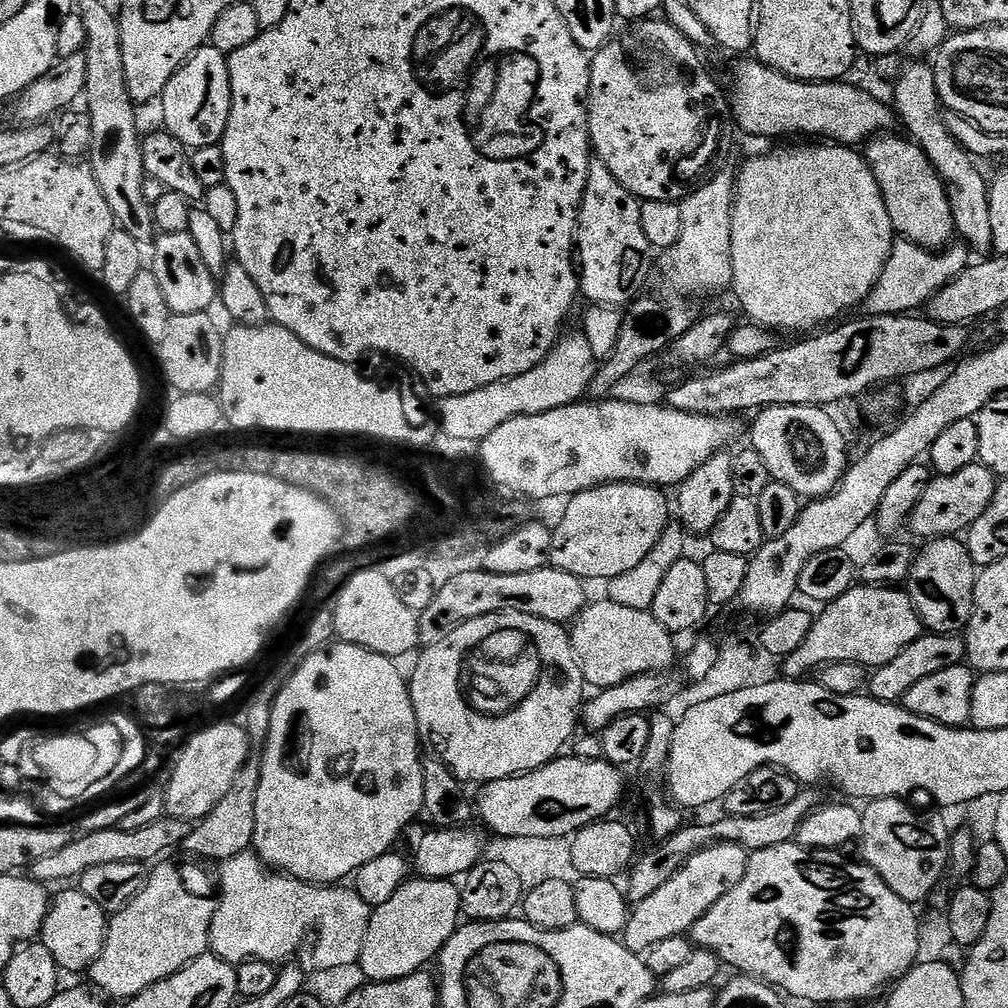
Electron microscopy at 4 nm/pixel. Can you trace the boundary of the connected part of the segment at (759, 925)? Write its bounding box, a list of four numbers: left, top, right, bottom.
[690,842,921,1004]

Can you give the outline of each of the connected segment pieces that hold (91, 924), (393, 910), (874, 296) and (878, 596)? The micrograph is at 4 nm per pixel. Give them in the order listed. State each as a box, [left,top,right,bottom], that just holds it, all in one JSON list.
[[38,886,109,973],[358,879,461,984],[866,238,969,316],[783,586,922,678]]

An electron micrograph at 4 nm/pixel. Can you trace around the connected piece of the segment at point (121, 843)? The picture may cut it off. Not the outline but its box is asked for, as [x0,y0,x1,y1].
[30,815,190,886]

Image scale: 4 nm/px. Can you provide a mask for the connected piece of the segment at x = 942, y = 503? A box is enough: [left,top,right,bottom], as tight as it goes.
[910,463,998,542]

